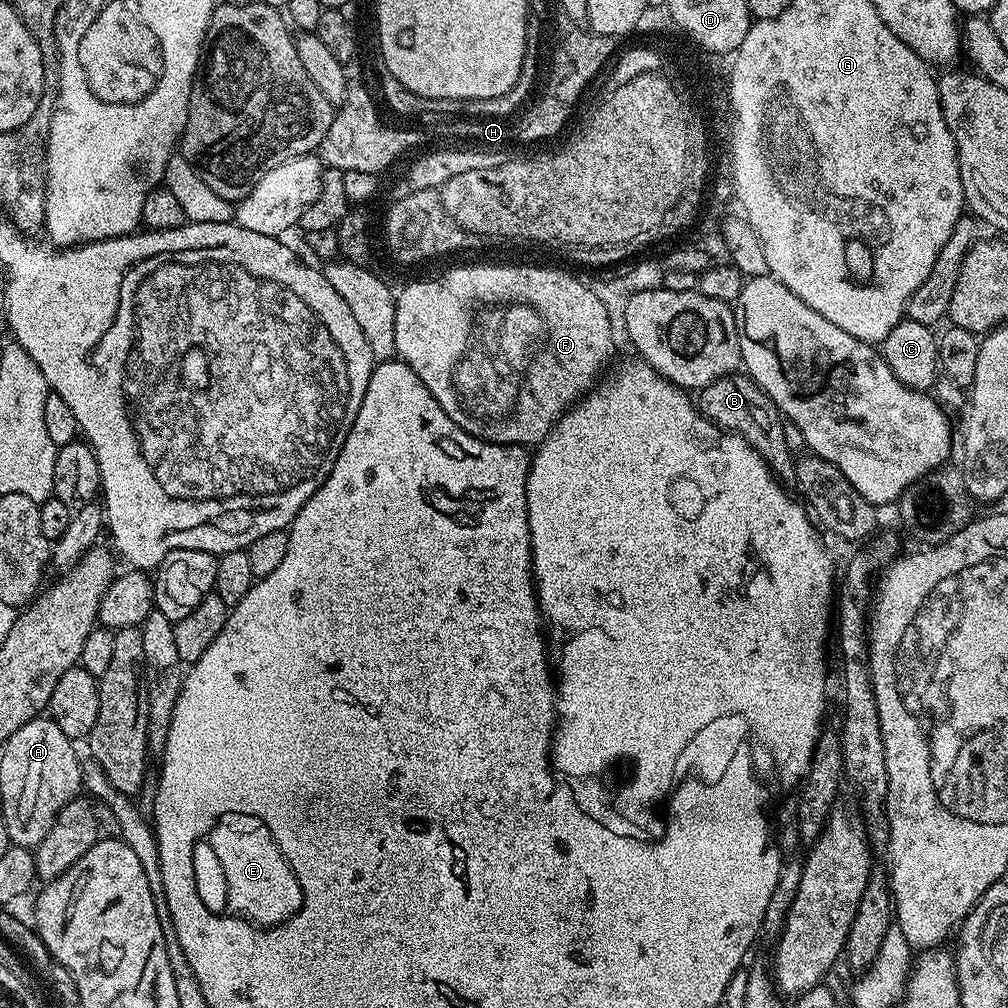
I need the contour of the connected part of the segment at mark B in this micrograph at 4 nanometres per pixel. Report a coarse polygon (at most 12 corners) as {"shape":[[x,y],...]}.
{"shape":[[733,374],[699,389],[698,407],[741,436],[777,480],[795,481],[785,418],[752,381]]}

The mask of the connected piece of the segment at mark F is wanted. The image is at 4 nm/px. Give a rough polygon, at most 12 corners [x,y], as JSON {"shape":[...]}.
{"shape":[[563,267],[396,296],[396,356],[463,432],[536,446],[613,363]]}

